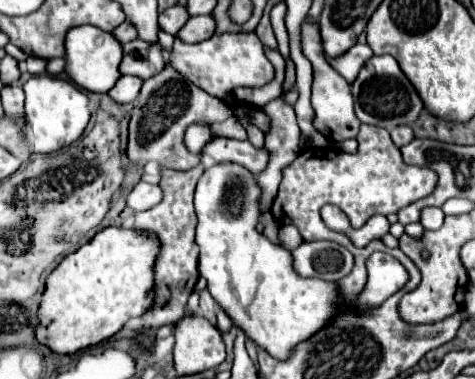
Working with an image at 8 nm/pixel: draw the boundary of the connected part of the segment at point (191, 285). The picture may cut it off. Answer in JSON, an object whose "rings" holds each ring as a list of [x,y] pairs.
{"rings":[[[197,165],[189,171],[175,171],[175,169],[165,169],[161,177],[161,189],[165,193],[163,201],[137,215],[135,227],[137,229],[147,229],[157,233],[161,239],[161,253],[157,257],[155,265],[155,303],[149,313],[145,313],[145,329],[157,329],[167,323],[175,323],[185,315],[185,305],[195,289],[195,283],[199,279],[197,271],[197,261],[199,261],[199,247],[195,243],[195,227],[197,227],[197,215],[193,207],[193,193],[195,185],[205,171],[203,165]]]}

